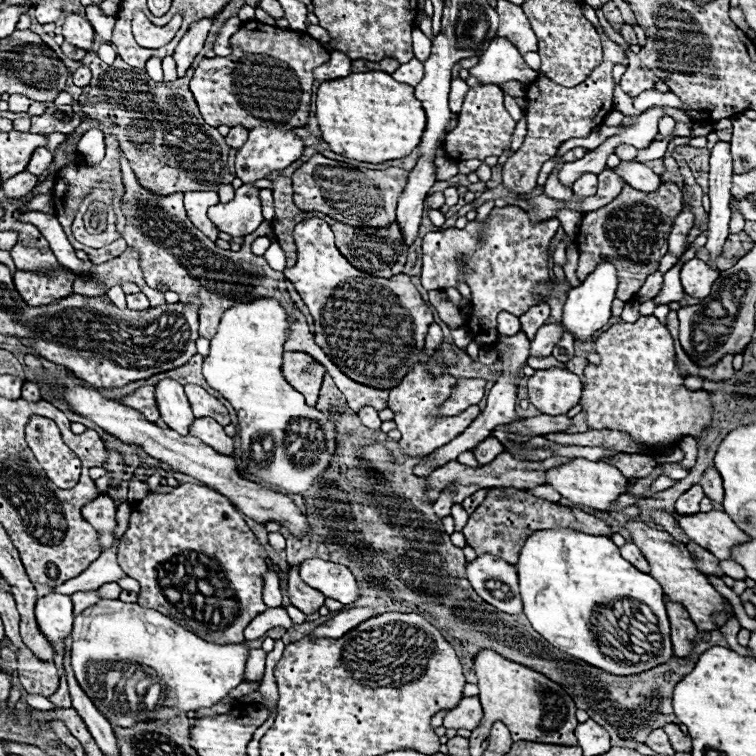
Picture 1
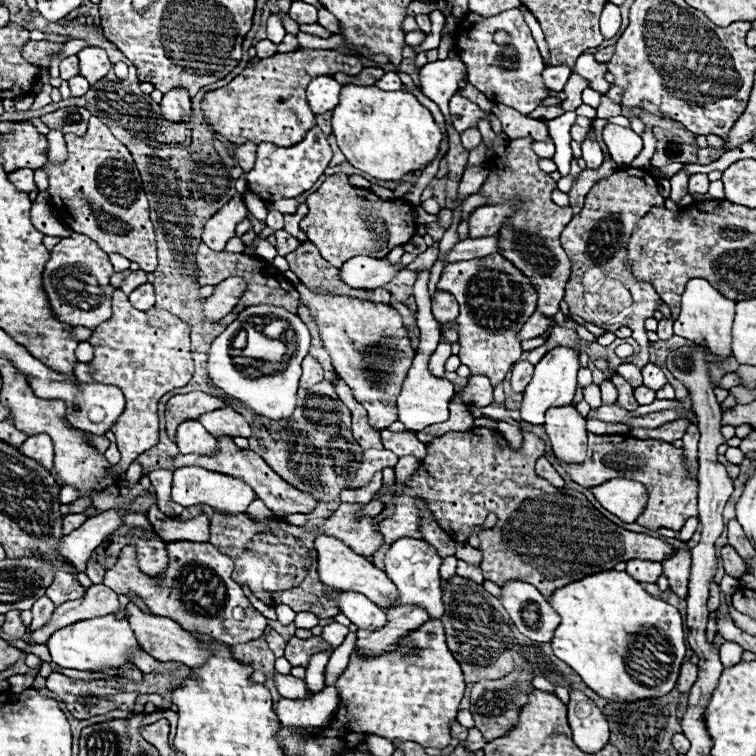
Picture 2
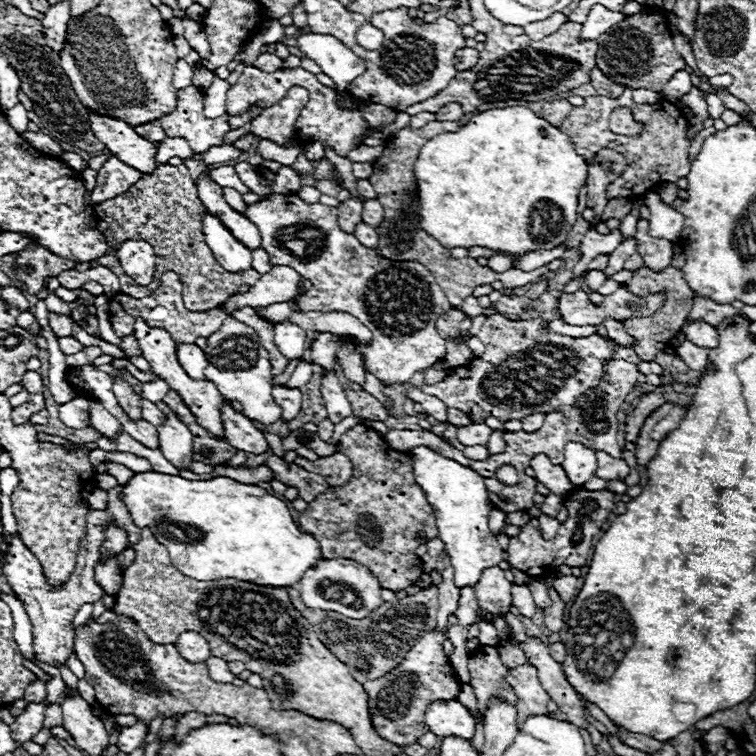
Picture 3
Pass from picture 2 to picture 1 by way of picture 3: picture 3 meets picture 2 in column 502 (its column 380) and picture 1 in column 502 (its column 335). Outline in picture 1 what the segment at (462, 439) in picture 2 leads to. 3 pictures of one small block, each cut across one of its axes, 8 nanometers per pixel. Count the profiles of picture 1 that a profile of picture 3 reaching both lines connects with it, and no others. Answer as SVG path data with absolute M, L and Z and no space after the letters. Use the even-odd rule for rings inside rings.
M490 488L486 500L470 514L468 524L464 526L462 532L466 536L466 542L478 554L490 552L494 556L502 556L502 560L510 564L516 564L518 552L522 548L522 540L526 540L530 532L538 528L556 528L556 526L566 526L566 528L574 528L580 532L610 536L610 526L604 520L598 520L578 508L568 508L556 502L546 502L518 488Z

